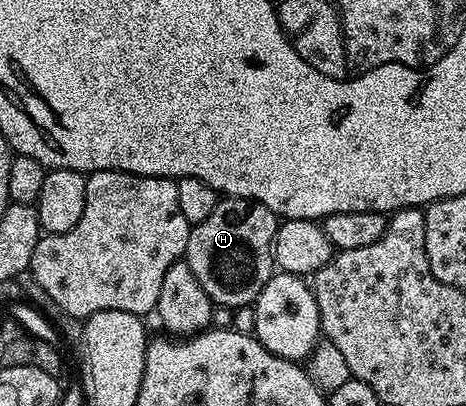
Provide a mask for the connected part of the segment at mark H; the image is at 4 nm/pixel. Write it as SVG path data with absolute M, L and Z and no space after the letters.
M225 197L218 200L215 211L203 219L203 223L192 226L187 239L183 260L191 267L191 275L199 279L199 287L207 291L214 306L225 309L241 309L252 306L263 287L272 279L275 272L273 264L273 240L277 234L279 218L263 203L250 201L247 197Z

